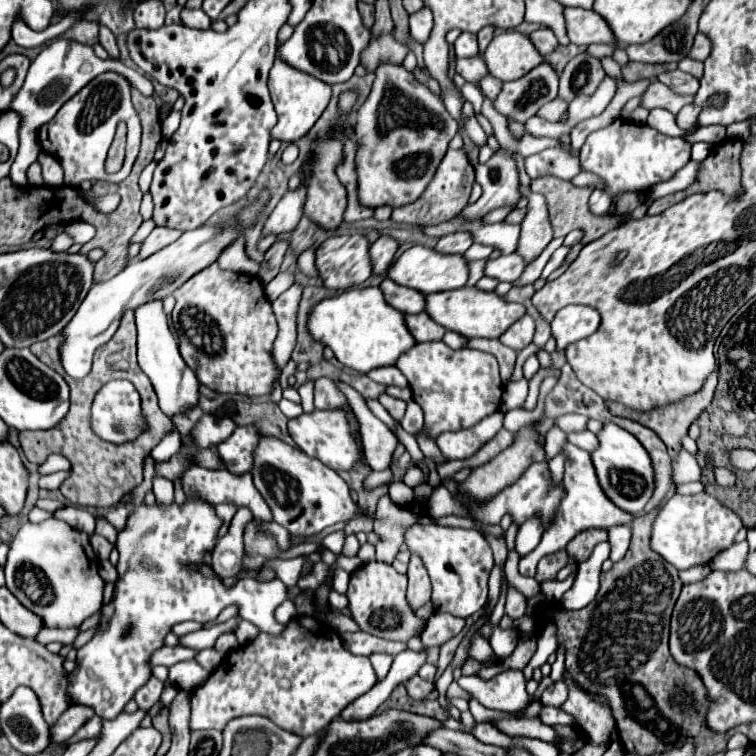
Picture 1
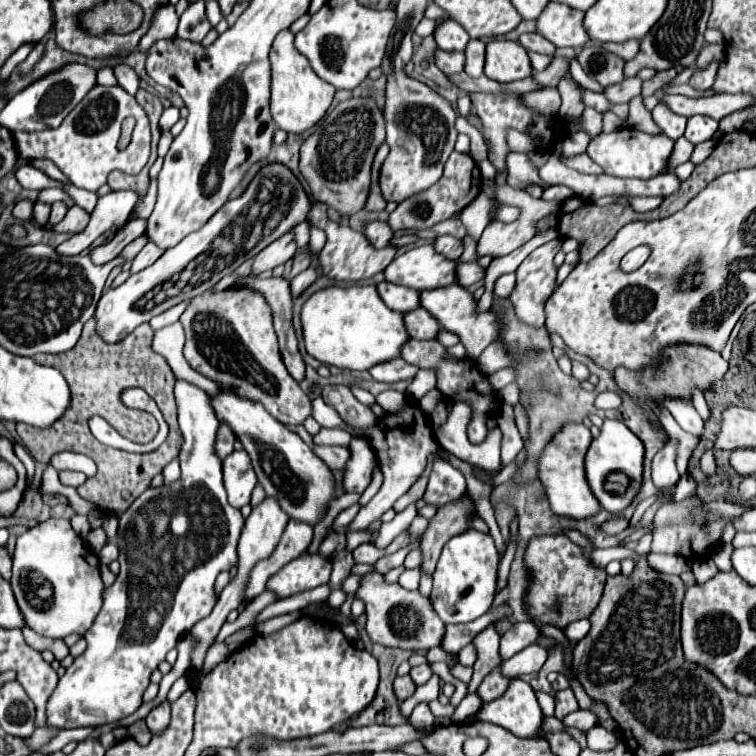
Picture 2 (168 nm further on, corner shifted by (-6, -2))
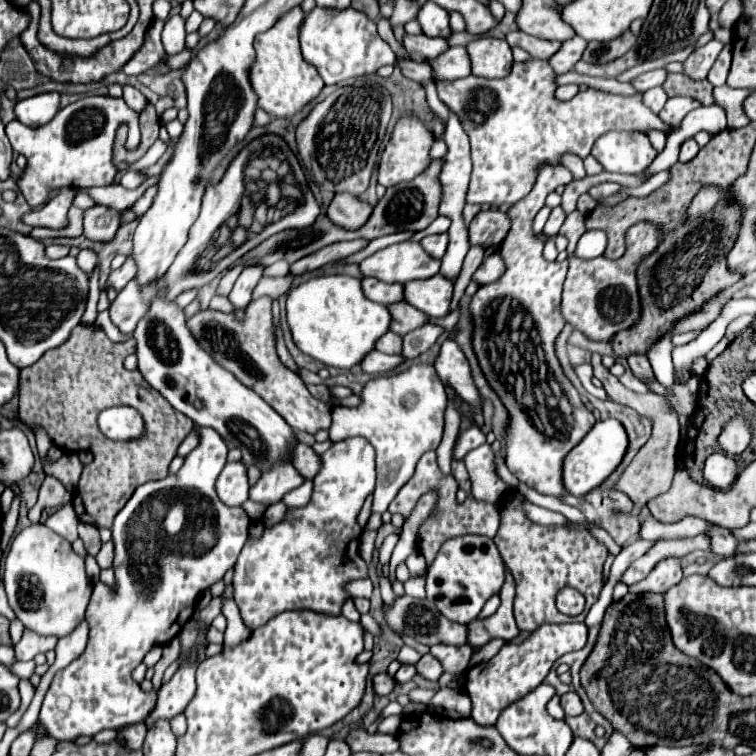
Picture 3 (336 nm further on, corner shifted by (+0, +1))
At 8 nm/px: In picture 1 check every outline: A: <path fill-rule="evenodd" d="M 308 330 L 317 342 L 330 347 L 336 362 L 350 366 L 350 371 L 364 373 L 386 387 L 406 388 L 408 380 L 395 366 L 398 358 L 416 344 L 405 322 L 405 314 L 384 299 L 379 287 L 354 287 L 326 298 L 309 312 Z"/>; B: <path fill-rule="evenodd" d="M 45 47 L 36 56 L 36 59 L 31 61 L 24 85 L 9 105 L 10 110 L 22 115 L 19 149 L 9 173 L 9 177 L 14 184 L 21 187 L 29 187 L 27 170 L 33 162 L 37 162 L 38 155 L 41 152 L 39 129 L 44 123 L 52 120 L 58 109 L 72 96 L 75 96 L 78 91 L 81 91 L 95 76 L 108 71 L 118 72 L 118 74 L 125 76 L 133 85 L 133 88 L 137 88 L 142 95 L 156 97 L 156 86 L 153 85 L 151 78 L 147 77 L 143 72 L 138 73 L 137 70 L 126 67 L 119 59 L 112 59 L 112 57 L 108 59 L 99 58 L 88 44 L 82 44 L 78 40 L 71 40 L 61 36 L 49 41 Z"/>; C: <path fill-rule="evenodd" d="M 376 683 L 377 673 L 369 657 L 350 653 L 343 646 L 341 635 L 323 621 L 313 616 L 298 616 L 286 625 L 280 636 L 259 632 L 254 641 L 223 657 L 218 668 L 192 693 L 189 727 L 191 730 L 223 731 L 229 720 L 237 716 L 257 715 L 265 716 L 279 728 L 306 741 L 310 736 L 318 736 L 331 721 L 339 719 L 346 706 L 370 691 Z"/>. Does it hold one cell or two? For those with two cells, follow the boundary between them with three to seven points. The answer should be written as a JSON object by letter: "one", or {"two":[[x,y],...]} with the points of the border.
{"A":{"two":[[394,365],[383,365],[370,369],[366,373]]},"B":"one","C":"one"}

